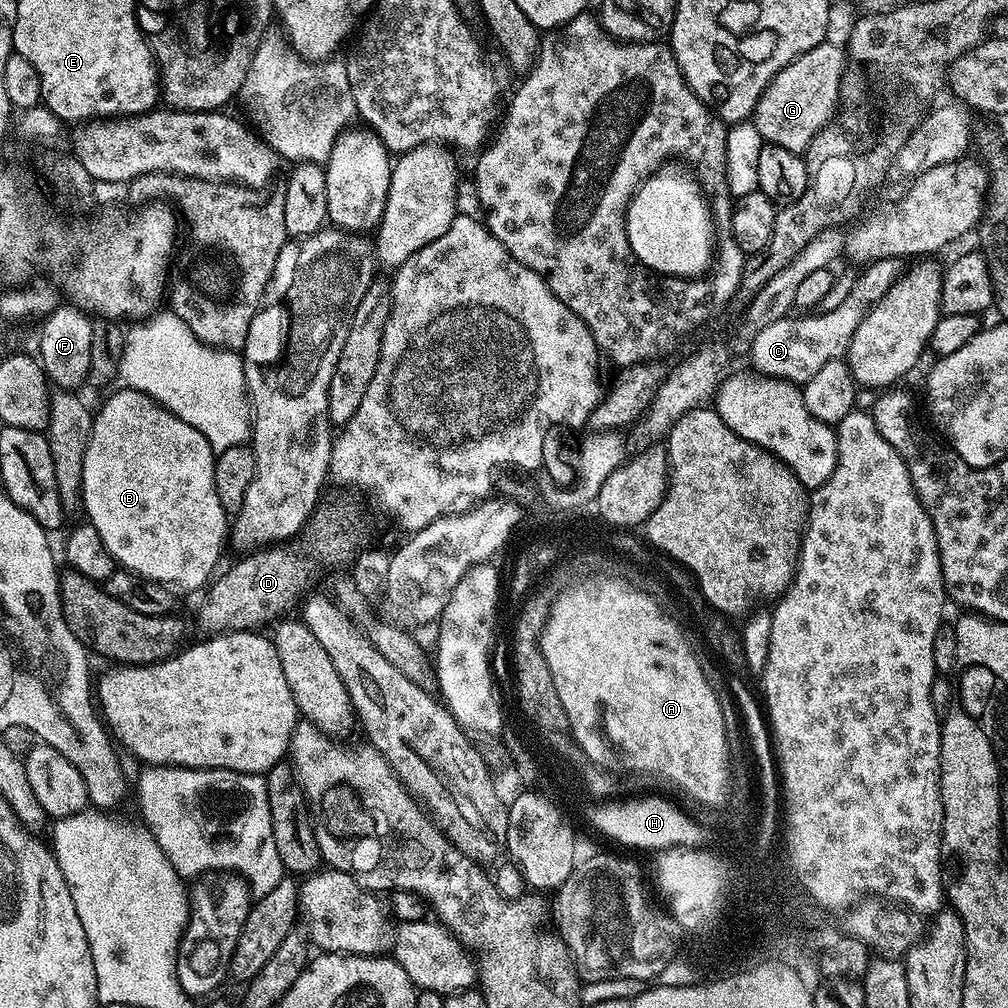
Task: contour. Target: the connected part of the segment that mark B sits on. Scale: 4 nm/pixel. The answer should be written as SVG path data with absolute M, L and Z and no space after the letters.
M121 387L119 391L101 406L100 412L98 408L95 413L92 433L86 446L86 458L82 462L80 491L82 501L84 500L84 512L88 515L85 516L87 523L92 524L94 530L98 530L98 538L102 538L106 550L117 565L121 569L127 570L131 575L145 582L155 582L165 586L177 584L180 588L202 587L201 589L203 589L213 579L214 573L217 571L216 563L220 560L220 551L223 550L224 539L228 536L228 520L230 520L229 513L224 511L222 502L218 502L218 490L214 490L214 466L217 453L212 451L212 447L206 442L203 434L194 430L194 426L190 426L190 422L182 422L182 418L178 418L173 412L166 410L156 400L151 400L141 392L135 392L133 388Z

